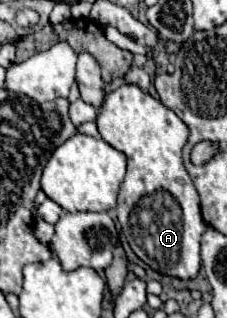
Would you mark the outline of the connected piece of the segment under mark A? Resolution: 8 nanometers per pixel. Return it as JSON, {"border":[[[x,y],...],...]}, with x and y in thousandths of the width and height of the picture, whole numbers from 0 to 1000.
{"border":[[[529,267],[511,286],[467,292],[449,355],[423,374],[432,412],[449,437],[493,456],[502,469],[537,475],[564,494],[564,544],[520,607],[520,695],[537,708],[537,733],[555,758],[573,764],[581,789],[678,852],[784,871],[811,884],[846,884],[872,871],[890,814],[881,814],[881,752],[907,733],[916,708],[899,701],[881,676],[881,638],[863,588],[811,531],[802,513],[802,462],[819,456],[837,431],[837,406],[811,393],[811,381],[722,336],[696,311],[661,305],[599,267]]]}

